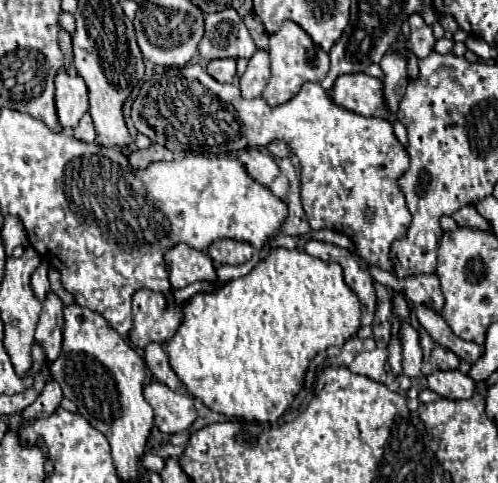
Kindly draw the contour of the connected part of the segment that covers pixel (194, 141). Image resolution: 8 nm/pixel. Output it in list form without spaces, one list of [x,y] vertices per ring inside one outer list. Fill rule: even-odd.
[[[197,63],[165,69],[163,73],[155,73],[149,81],[145,81],[131,105],[131,119],[139,133],[147,135],[155,143],[165,145],[169,151],[219,155],[221,151],[229,153],[245,147],[267,147],[271,141],[285,141],[293,155],[297,155],[301,161],[301,201],[311,229],[319,231],[331,227],[333,231],[353,239],[357,255],[361,255],[369,265],[377,265],[387,271],[393,269],[389,261],[389,247],[395,239],[405,235],[411,223],[411,213],[405,205],[403,193],[397,187],[397,175],[401,175],[401,171],[405,171],[409,165],[409,155],[405,147],[395,139],[389,119],[363,117],[337,107],[319,83],[305,83],[293,99],[277,107],[267,105],[263,97],[247,101],[241,97],[237,85],[223,85],[215,81]]]

